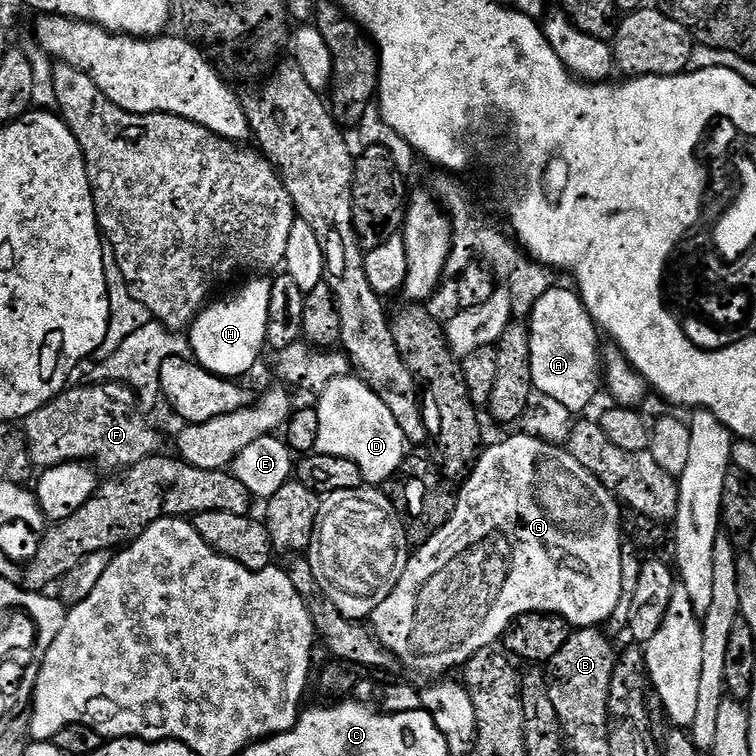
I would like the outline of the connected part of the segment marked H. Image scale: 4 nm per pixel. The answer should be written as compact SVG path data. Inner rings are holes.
M252 278L241 292L225 300L213 299L200 311L190 325L190 352L195 363L212 374L225 378L244 376L260 360L260 351L265 351L268 339L266 326L270 314L270 290L272 280Z

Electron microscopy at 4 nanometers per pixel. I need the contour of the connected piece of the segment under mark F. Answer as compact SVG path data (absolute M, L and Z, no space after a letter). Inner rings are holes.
M91 382L85 385L85 388L69 387L34 414L24 417L22 431L28 440L28 453L37 469L95 462L101 469L127 470L147 456L157 455L156 432L148 425L149 417L141 411L137 395L129 387Z

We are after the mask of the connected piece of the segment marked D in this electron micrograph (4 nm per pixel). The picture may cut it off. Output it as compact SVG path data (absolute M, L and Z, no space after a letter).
M356 374L339 376L326 386L326 390L318 393L318 402L315 401L314 407L318 414L318 442L316 443L316 452L321 456L337 456L338 458L350 458L359 466L360 473L365 481L372 486L380 486L392 479L392 475L400 469L400 464L406 458L406 441L402 434L402 426L394 422L394 414L378 398L374 390L363 378Z

